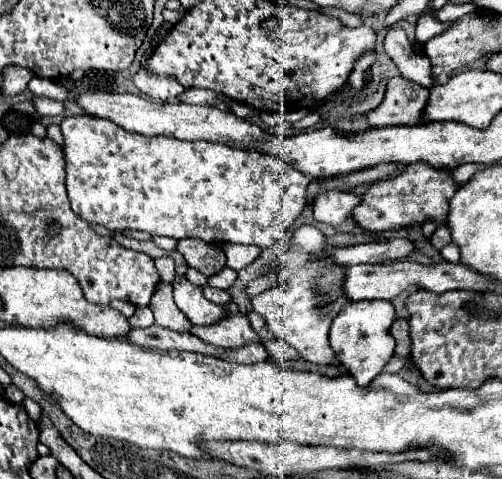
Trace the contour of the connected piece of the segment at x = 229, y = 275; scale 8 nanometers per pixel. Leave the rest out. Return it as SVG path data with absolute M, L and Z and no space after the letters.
M226 268L222 270L222 274L214 276L214 278L208 278L208 284L214 286L214 288L222 288L222 290L228 290L236 280L236 272L232 268Z

